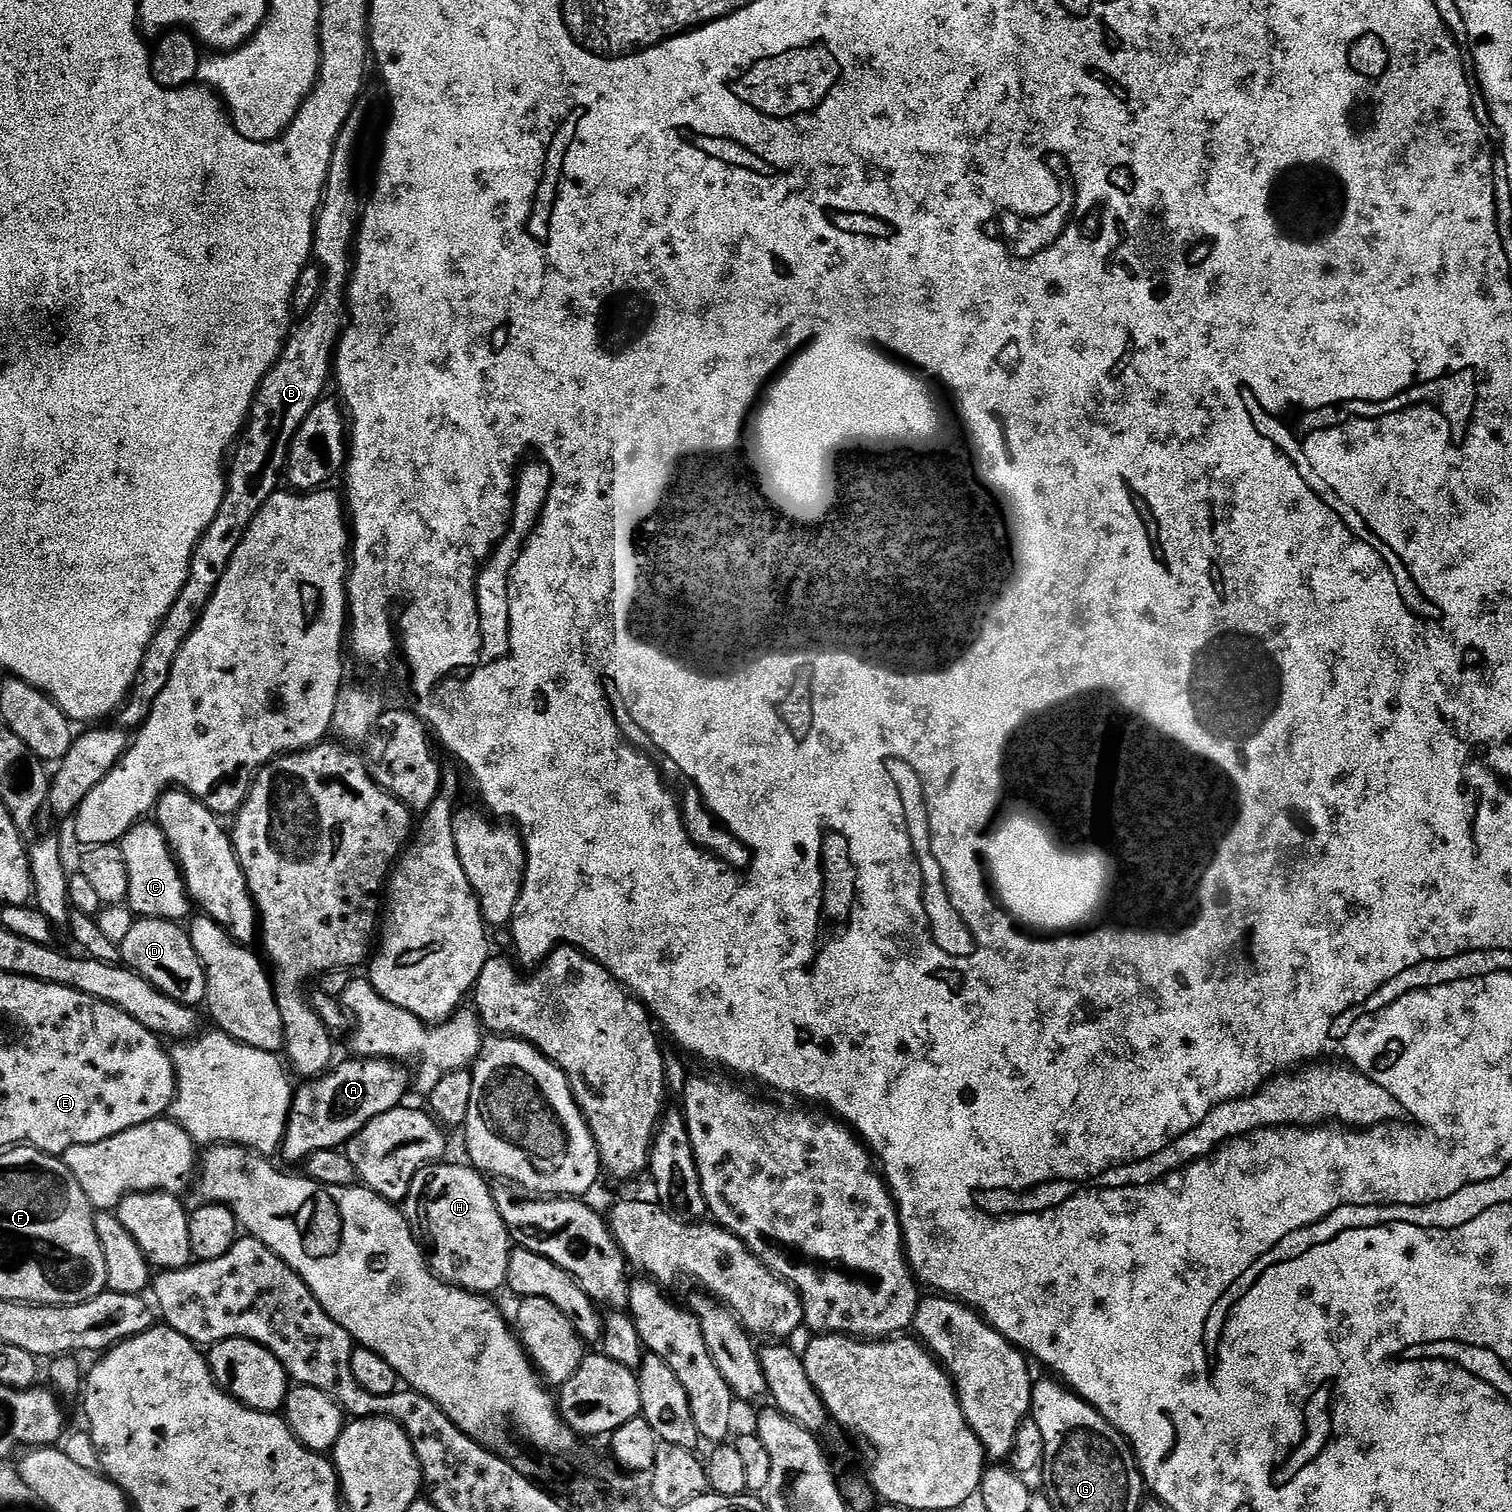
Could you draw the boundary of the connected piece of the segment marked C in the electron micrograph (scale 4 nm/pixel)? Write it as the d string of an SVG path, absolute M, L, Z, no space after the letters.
M156 822L148 823L135 824L118 842L122 856L126 858L126 868L130 874L130 890L126 903L140 918L173 922L187 921L193 915L194 904L189 897L184 876L173 852L168 847L163 830Z

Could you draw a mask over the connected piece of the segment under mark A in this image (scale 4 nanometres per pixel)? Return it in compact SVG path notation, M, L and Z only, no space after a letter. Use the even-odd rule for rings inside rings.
M351 1058L295 1089L288 1115L288 1128L284 1131L282 1156L288 1160L300 1160L312 1156L318 1150L340 1148L347 1145L366 1122L401 1107L404 1095L410 1092L410 1072L403 1063L375 1058Z

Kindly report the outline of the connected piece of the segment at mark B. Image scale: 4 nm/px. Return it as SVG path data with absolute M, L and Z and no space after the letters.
M364 102L357 103L348 115L348 121L336 139L336 151L332 154L332 171L324 189L320 211L316 220L316 238L314 256L322 269L322 287L320 296L311 312L304 320L295 325L294 331L284 344L282 354L276 365L262 378L260 388L248 413L248 423L230 456L226 468L228 489L220 512L210 522L200 539L200 545L192 555L190 575L186 578L186 586L182 586L182 594L178 594L178 602L166 614L160 623L160 629L154 634L146 652L146 658L140 667L136 679L136 687L130 693L130 702L119 709L119 727L125 730L139 729L147 720L152 703L166 690L166 682L170 682L170 670L174 670L174 662L190 634L198 626L210 598L214 598L214 590L218 590L218 582L230 566L230 558L234 558L234 550L242 542L252 518L262 510L262 506L278 491L282 484L282 473L288 462L288 448L296 432L306 422L306 414L314 410L314 406L325 395L324 387L330 384L334 372L334 357L340 336L344 333L346 323L346 292L350 279L350 268L346 263L340 264L344 251L351 249L358 231L358 217L362 212L360 204L360 143L364 140L364 127L368 124L368 108Z

